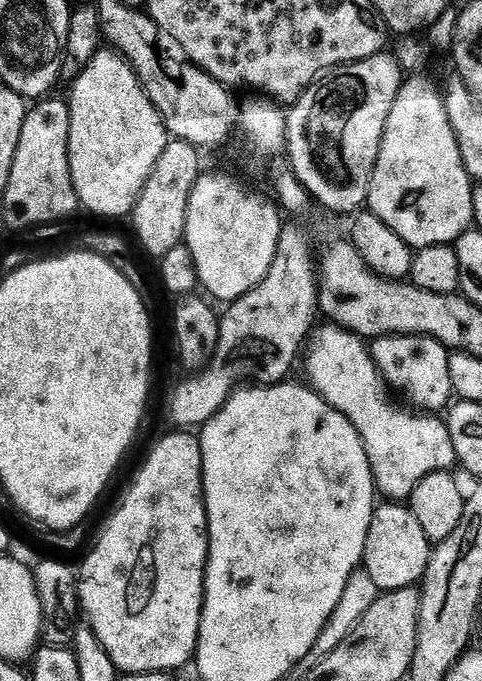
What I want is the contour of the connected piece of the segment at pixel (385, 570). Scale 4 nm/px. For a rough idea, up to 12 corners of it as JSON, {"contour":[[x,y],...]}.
{"contour":[[411,507],[376,510],[363,567],[381,590],[423,581],[433,549]]}

